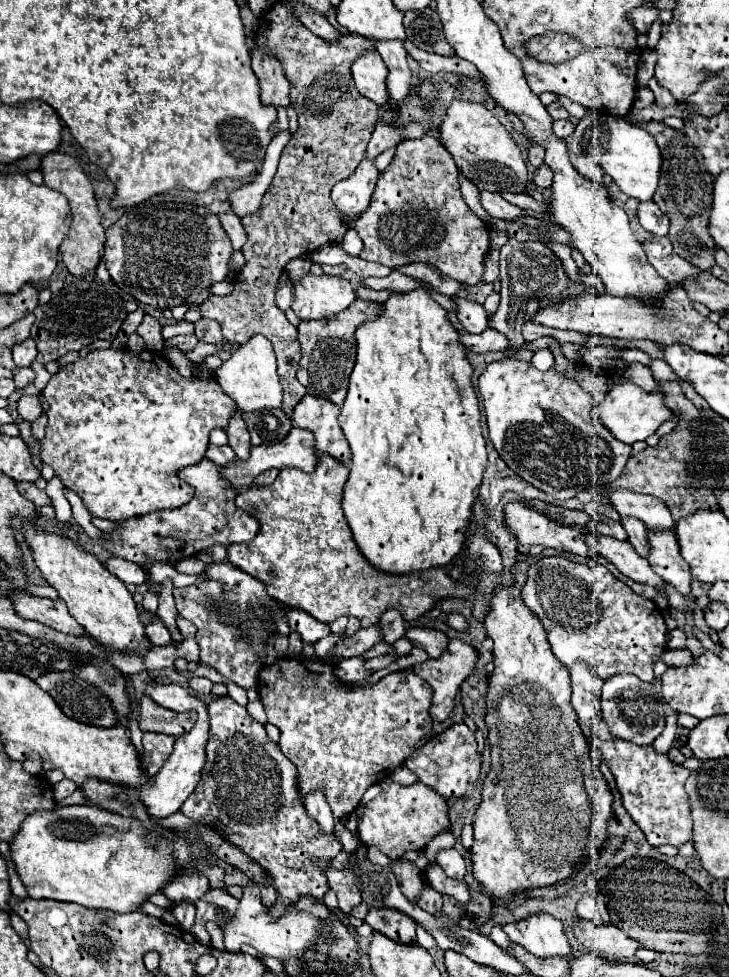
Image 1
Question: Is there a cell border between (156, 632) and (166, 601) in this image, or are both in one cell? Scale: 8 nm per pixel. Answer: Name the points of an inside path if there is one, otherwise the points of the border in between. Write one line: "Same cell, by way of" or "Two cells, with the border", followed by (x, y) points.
Two cells, with the border (154, 616), (157, 616), (159, 619), (161, 619), (163, 625), (167, 626), (167, 629), (170, 631), (171, 634), (171, 644)

